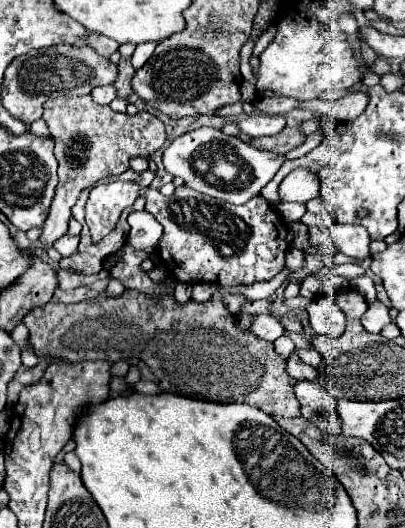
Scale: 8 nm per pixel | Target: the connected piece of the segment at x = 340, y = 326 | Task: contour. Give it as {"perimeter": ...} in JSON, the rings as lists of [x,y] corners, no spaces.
{"perimeter":[[[317,296],[309,306],[309,324],[315,334],[339,338],[345,330],[345,314],[331,296]]]}

